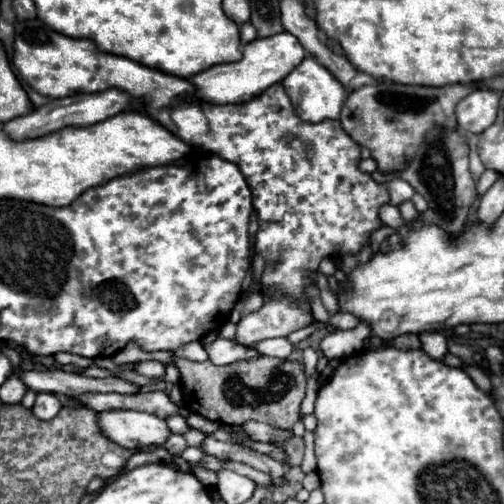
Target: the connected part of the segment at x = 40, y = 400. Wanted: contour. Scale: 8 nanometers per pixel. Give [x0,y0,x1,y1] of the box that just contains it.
[32,393,60,419]

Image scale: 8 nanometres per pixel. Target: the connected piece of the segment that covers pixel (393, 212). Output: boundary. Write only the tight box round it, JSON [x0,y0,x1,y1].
[378,205,404,229]

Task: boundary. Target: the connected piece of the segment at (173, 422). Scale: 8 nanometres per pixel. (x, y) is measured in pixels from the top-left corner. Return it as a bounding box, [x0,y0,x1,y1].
[166,415,188,433]

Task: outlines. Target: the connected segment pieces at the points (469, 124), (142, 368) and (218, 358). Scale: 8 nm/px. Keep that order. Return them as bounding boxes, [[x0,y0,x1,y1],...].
[[456,89,498,133],[132,361,166,377],[204,337,258,365]]

